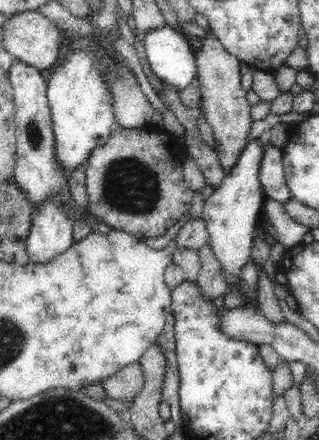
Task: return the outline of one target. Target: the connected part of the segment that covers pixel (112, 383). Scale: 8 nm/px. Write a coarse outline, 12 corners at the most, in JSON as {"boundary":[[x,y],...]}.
{"boundary":[[136,361],[100,382],[106,397],[130,404],[145,380]]}

